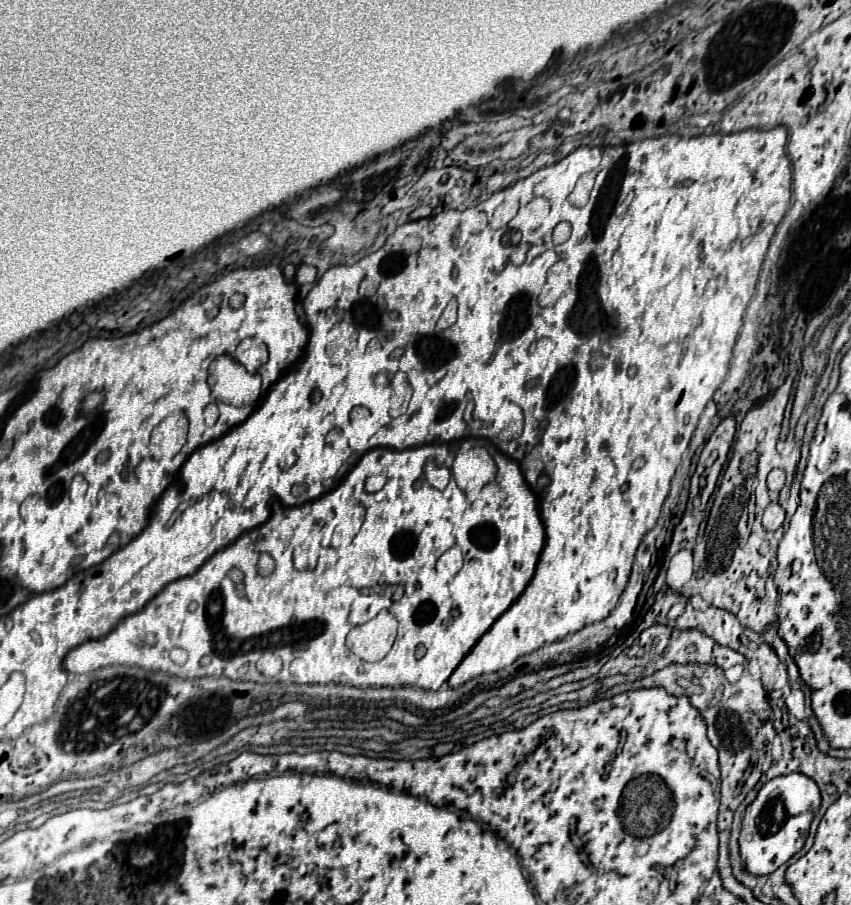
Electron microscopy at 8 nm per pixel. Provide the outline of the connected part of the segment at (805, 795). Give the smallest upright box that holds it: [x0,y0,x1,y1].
[739,772,821,876]

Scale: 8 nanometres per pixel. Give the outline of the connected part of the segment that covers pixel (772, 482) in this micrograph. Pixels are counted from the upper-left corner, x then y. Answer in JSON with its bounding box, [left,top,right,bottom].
[767,468,785,503]

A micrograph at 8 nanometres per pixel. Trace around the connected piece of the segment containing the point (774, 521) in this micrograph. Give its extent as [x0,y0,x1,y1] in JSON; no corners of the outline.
[763,504,785,530]

